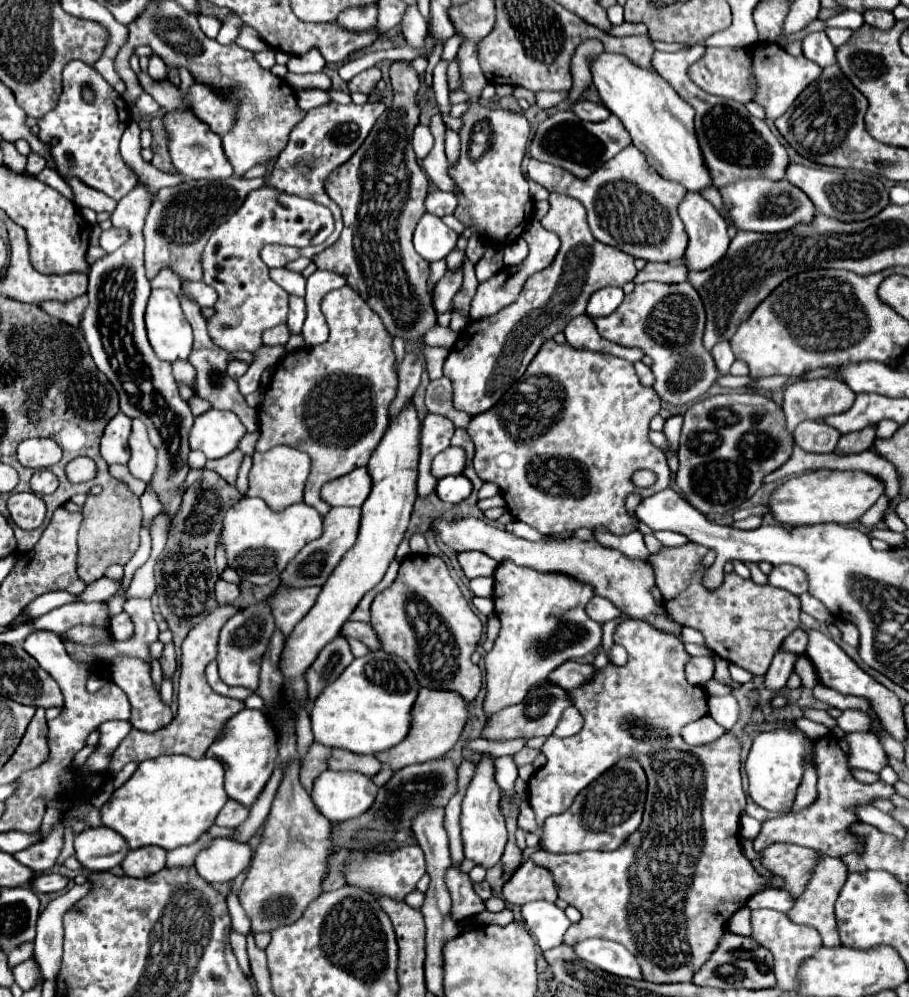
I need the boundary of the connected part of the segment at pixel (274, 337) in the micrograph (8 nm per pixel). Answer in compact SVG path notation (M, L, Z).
M285 325L281 327L273 327L269 331L265 331L263 335L263 343L269 347L277 347L277 345L287 345L289 341L289 331L285 331Z

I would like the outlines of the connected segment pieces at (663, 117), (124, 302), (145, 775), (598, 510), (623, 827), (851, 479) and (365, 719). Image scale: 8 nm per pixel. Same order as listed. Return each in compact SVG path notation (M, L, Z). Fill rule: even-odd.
M607 51L597 55L589 69L603 105L621 119L633 139L633 145L645 153L649 165L659 175L679 181L685 189L697 193L711 185L709 173L703 167L705 163L701 159L701 149L697 149L697 137L693 129L695 111L677 95L669 81L665 81L655 69L643 69L629 61L625 55Z
M135 187L129 195L125 195L117 209L111 215L115 227L125 227L131 233L129 243L121 245L115 253L109 253L97 259L89 271L89 305L81 315L79 327L83 335L87 335L87 343L93 355L93 361L101 373L109 377L113 387L119 393L121 411L129 417L139 417L147 425L149 441L157 449L157 469L147 483L163 503L161 513L175 517L181 507L183 483L189 473L189 431L193 427L193 413L189 405L179 397L177 383L171 375L171 363L157 359L151 349L145 333L145 307L151 293L151 285L145 277L143 267L143 239L141 227L145 215L149 211L151 195L145 195L141 187Z
M157 757L139 763L133 777L113 791L101 807L103 823L125 837L131 849L159 845L167 851L197 841L209 831L217 813L227 803L223 789L223 763L201 757Z
M545 343L521 381L515 383L513 391L507 391L489 411L471 417L467 433L475 443L473 465L477 475L483 481L497 483L511 515L543 535L573 533L579 527L593 529L597 525L605 525L613 533L635 531L637 519L629 517L625 511L625 497L631 491L649 497L669 487L671 479L665 453L661 453L659 447L653 447L647 437L649 421L659 413L661 399L649 387L641 385L641 389L637 389L637 383L639 377L629 361L591 351L577 351L567 343ZM639 469L649 469L657 475L653 487L639 489L633 485L631 477Z
M621 757L605 775L597 777L573 801L573 805L559 815L553 815L543 825L541 847L551 853L579 853L579 851L613 851L641 825L643 805L647 793L647 777L643 767L633 757Z
M819 469L807 475L789 479L771 495L771 513L783 525L809 525L809 523L839 523L849 525L863 517L865 511L885 493L885 485L863 471L831 471Z
M383 649L371 651L369 655L355 659L325 691L317 697L313 709L311 709L311 723L313 723L313 735L319 743L327 747L339 747L347 749L351 753L381 753L395 745L399 745L409 729L411 729L411 709L419 693L419 683L415 679L415 673L409 669L409 665Z

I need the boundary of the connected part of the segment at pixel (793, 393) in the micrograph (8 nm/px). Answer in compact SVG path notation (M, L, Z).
M833 377L823 379L799 379L785 387L783 391L783 413L787 419L787 431L794 434L797 423L805 419L825 419L827 415L847 411L855 393L841 381Z

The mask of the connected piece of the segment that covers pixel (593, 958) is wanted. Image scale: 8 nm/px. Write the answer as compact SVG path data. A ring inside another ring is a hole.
M585 939L585 941L571 945L571 949L577 953L579 959L593 963L595 967L611 975L643 979L639 963L621 943L607 941L607 939Z

